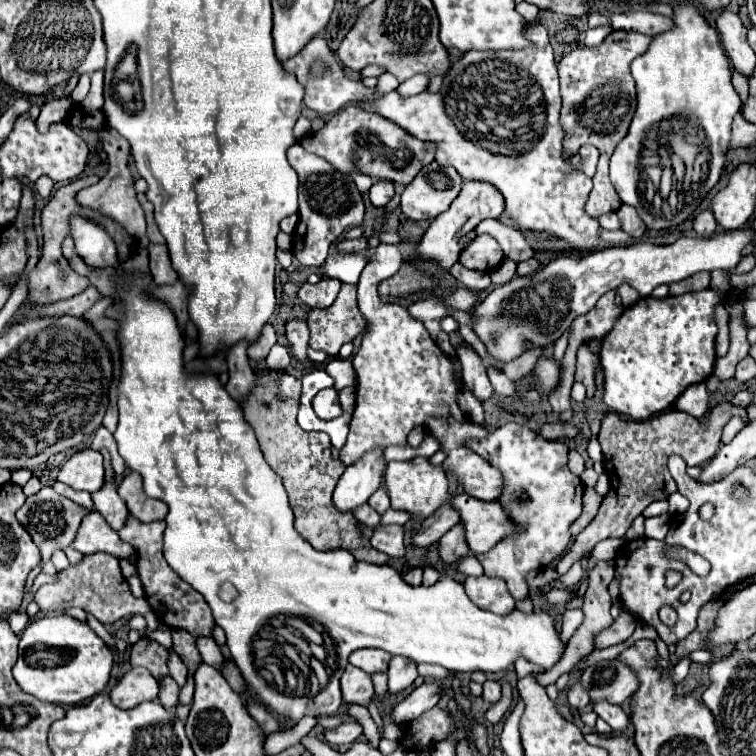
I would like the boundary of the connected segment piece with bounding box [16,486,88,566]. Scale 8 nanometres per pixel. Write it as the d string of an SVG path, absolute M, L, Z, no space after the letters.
M44 486L38 494L26 498L24 506L16 512L16 518L26 528L26 532L32 536L34 544L38 546L38 550L42 554L42 560L40 560L40 566L42 566L42 564L46 564L52 558L54 550L66 548L66 546L72 544L72 540L76 536L76 530L78 530L78 526L80 526L80 522L82 522L82 518L86 514L88 514L86 508L70 502L64 496L58 496L52 490L52 486Z

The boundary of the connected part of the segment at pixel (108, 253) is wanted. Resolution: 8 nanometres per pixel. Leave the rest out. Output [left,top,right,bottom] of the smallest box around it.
[70,216,118,268]

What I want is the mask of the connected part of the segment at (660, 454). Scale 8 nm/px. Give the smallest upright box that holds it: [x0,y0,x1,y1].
[556,402,748,574]

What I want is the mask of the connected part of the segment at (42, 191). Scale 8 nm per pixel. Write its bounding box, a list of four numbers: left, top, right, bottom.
[34,176,54,198]

